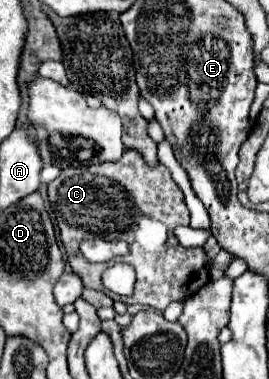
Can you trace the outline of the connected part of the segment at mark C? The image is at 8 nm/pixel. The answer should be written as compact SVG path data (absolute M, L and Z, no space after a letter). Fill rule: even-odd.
M135 148L125 150L123 158L117 162L105 162L105 164L79 164L79 166L69 166L65 168L59 178L49 182L49 200L57 216L57 226L61 230L61 240L67 250L71 268L75 274L81 276L85 288L101 290L107 292L101 284L101 272L109 268L115 262L127 262L133 264L137 272L137 282L135 282L135 294L131 298L123 298L117 294L107 292L113 300L121 300L125 304L143 304L151 306L159 312L163 312L171 302L185 302L185 298L195 296L205 284L209 284L209 268L211 268L211 258L205 254L203 248L183 248L173 230L175 226L187 226L189 224L189 210L183 202L183 192L179 186L173 182L171 174L163 164L149 166L145 164L145 158L141 152L135 152ZM83 238L107 238L107 240L125 240L129 244L129 254L127 256L117 256L109 262L89 262L83 258L79 252L79 244Z

